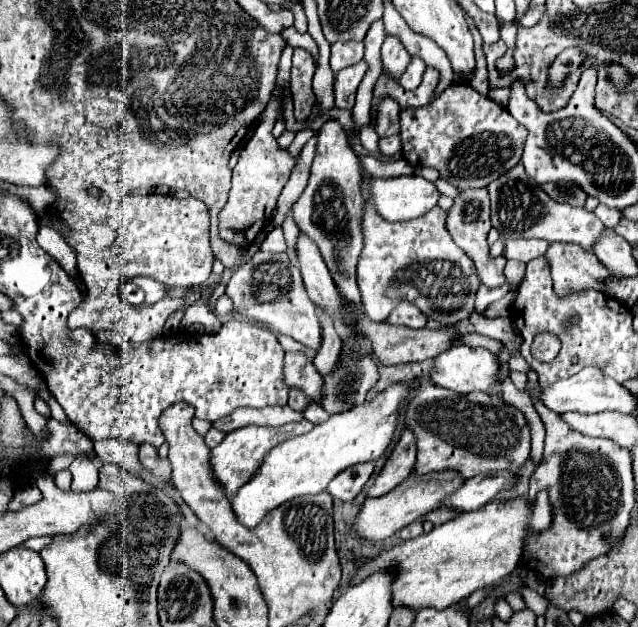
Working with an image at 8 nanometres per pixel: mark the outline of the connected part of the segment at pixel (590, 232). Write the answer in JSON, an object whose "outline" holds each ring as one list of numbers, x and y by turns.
{"outline":[[517,164,501,178,487,186,491,196,491,222,505,238,543,238,547,242,573,242,579,244,583,250,593,252,593,244,605,232,601,220,595,218,593,212,585,208,565,206,553,198,549,198,539,184,529,180,523,166]]}

